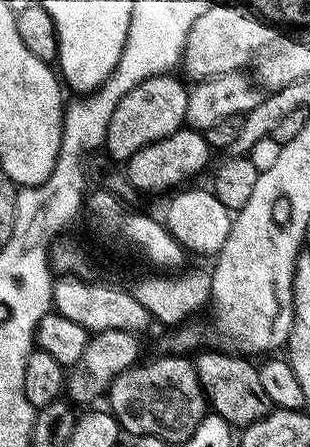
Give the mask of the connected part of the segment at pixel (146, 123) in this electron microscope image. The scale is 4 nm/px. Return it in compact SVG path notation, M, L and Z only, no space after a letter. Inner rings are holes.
M166 74L147 78L147 82L139 82L139 86L135 86L131 94L126 94L119 106L115 106L115 114L111 114L111 126L107 126L104 146L104 151L109 152L113 162L129 160L139 154L143 146L151 146L151 142L159 142L183 127L189 88L184 79L176 80L175 77L176 75Z

